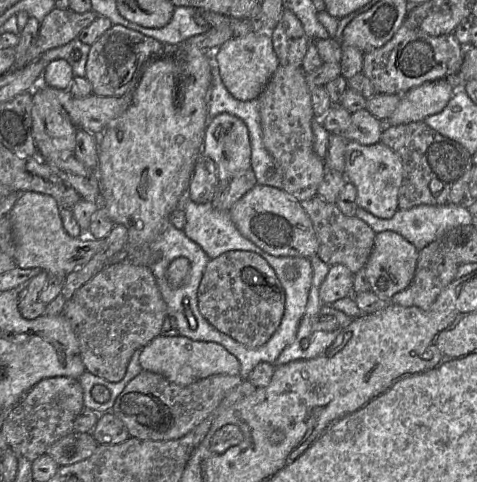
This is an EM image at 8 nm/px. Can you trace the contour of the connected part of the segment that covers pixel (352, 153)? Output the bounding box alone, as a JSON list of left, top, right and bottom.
[344,141,403,219]

